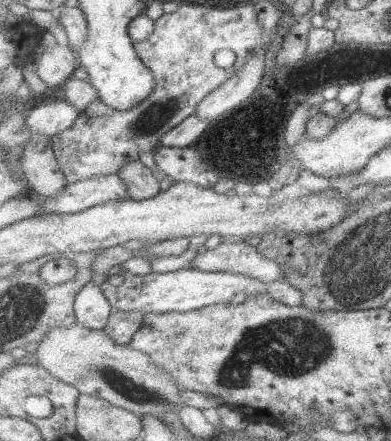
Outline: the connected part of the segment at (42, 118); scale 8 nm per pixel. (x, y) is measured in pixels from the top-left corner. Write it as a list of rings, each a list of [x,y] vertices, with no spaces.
[[[48,100],[34,104],[33,108],[26,111],[27,127],[33,134],[56,136],[63,130],[72,128],[80,118],[81,111],[67,100]]]

